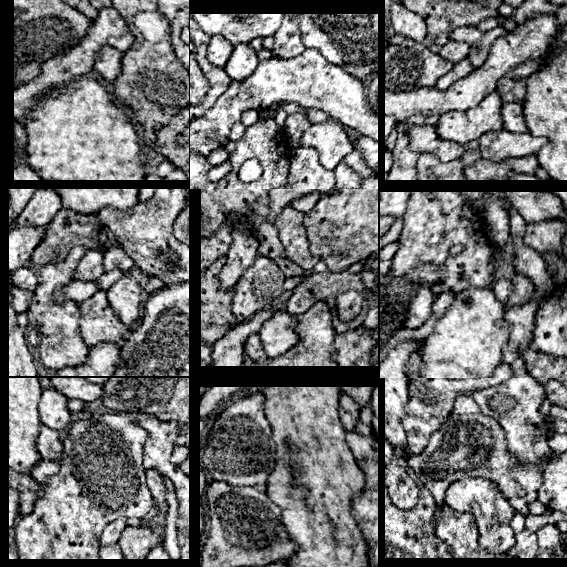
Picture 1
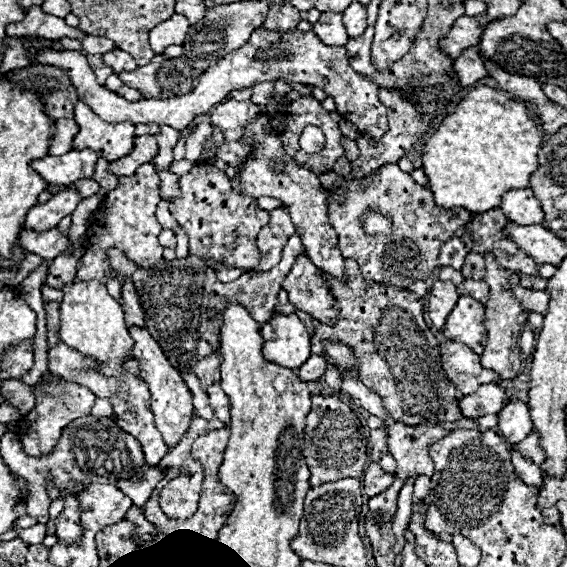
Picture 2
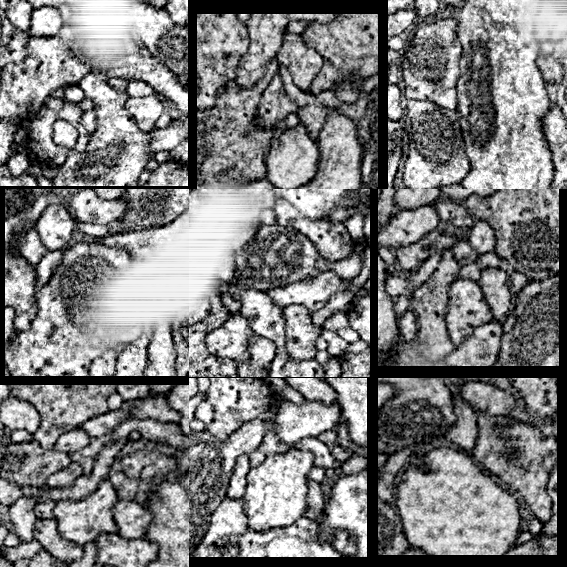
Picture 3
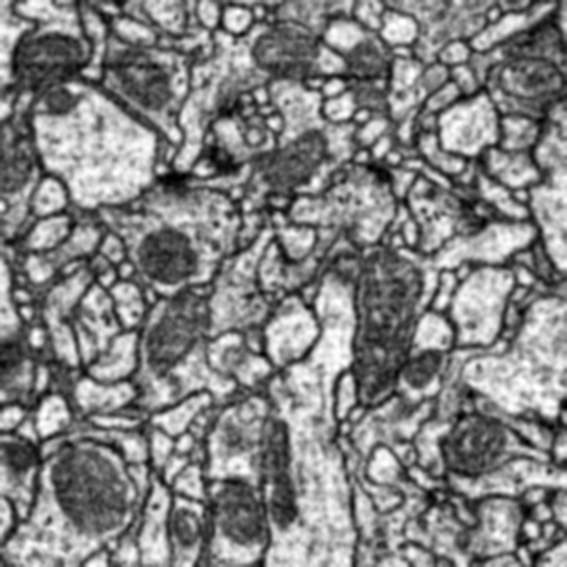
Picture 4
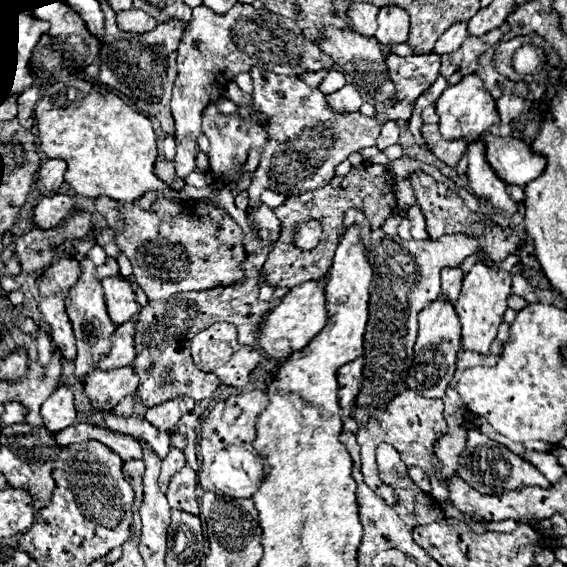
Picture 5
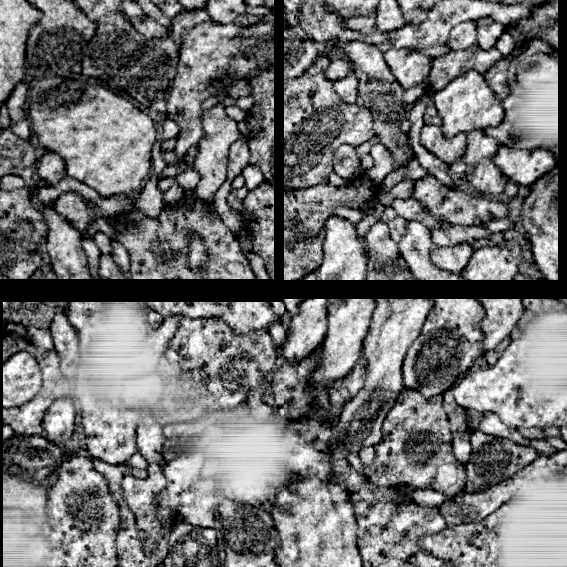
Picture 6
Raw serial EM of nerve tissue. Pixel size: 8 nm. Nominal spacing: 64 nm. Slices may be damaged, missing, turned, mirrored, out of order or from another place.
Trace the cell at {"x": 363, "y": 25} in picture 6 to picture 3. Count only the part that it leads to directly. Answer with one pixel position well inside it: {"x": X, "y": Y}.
{"x": 181, "y": 4}

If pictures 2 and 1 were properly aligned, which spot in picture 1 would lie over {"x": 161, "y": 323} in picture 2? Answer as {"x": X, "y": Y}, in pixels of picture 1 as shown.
{"x": 391, "y": 322}

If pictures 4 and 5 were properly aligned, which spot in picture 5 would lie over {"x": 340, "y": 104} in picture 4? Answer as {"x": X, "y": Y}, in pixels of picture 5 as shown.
{"x": 336, "y": 103}

